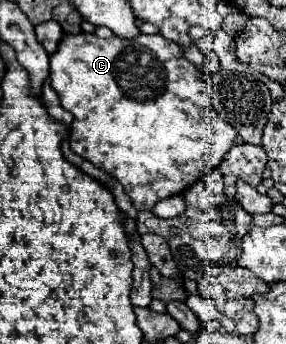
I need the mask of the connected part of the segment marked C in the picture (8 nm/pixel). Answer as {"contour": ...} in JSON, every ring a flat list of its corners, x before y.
{"contour":[[94,33,62,35,62,39,58,43,58,51,54,55,50,55,50,85,60,95,62,107,68,109,74,115,72,131,70,131,70,147,72,147,72,151,76,155,88,159,94,167,100,167,106,173,110,173,112,177,116,177,122,183,124,191,128,193,128,197,132,199,132,203,134,203,134,207,138,211,152,211,154,205,160,199,166,199,166,197,172,197,172,195,178,195,178,193,186,191,192,183,196,183,198,179,202,179,210,169,218,167,224,161,226,153,234,145,234,139,238,137,238,133,234,131,234,127,230,127,230,123,222,121,218,117,218,113,214,111,214,107,210,103,210,85,202,79,202,73,204,73,204,69,200,65,188,61,184,57,184,49,178,43,168,41,162,35,138,35,134,39,118,39,118,37,100,39]]}

